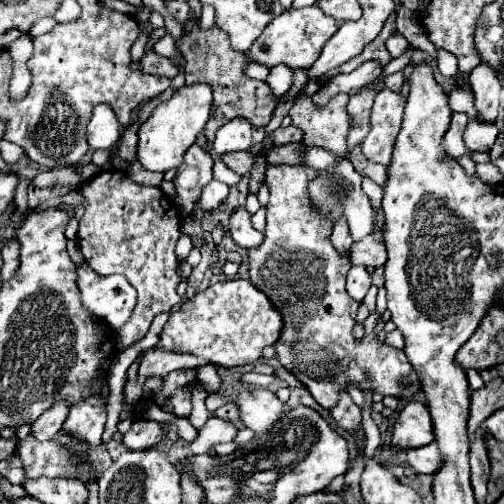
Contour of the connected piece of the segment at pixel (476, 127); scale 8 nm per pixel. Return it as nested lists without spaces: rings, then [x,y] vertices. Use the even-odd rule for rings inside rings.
[[[470,119],[468,129],[464,131],[464,145],[470,153],[474,151],[490,151],[498,137],[498,127],[494,123],[478,123]]]

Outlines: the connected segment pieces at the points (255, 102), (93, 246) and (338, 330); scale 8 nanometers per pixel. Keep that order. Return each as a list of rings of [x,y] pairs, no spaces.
[[[190,11],[190,19],[184,25],[184,33],[176,41],[176,47],[186,59],[186,71],[184,71],[186,85],[202,81],[214,89],[214,105],[210,111],[210,121],[204,127],[204,135],[210,145],[214,141],[214,133],[218,131],[218,127],[222,127],[224,123],[228,123],[236,117],[242,117],[242,119],[254,123],[256,127],[268,125],[280,97],[276,97],[272,93],[272,89],[266,81],[250,79],[244,73],[244,67],[250,63],[250,59],[246,57],[246,53],[232,49],[232,45],[228,41],[228,33],[224,33],[216,25],[210,29],[200,29],[200,19],[196,19],[194,13]]]
[[[116,169],[98,173],[96,177],[82,183],[78,191],[86,199],[86,211],[80,219],[80,229],[78,229],[78,243],[86,263],[100,275],[112,275],[112,273],[124,275],[130,281],[130,285],[138,291],[138,305],[132,313],[132,319],[128,321],[128,325],[124,325],[124,329],[118,331],[118,347],[126,349],[138,343],[146,335],[152,319],[158,313],[172,311],[176,309],[176,305],[182,303],[182,297],[176,293],[180,275],[178,275],[178,259],[174,253],[176,241],[180,239],[178,207],[158,187],[138,185],[124,171],[116,171]]]
[[[303,165],[266,167],[270,203],[266,207],[264,241],[256,249],[248,249],[248,275],[250,283],[280,309],[284,325],[274,345],[276,359],[328,411],[336,407],[340,393],[348,391],[350,383],[356,383],[362,391],[412,399],[422,387],[404,353],[380,343],[374,333],[362,339],[352,335],[358,313],[358,301],[346,291],[346,275],[352,263],[330,241],[334,223],[310,203],[308,183],[316,177],[316,169]]]

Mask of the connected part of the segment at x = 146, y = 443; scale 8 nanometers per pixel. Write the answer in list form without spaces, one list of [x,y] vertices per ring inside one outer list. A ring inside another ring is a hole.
[[[136,421],[132,423],[132,427],[124,433],[124,445],[126,449],[134,449],[134,451],[144,451],[144,449],[152,449],[154,445],[160,443],[162,439],[162,427],[156,421]]]

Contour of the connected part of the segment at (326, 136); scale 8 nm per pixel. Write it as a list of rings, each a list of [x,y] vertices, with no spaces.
[[[338,93],[332,97],[332,101],[326,107],[316,107],[310,97],[300,97],[296,105],[290,109],[292,125],[304,131],[304,141],[306,145],[322,147],[338,157],[346,155],[346,133],[348,133],[348,113],[344,113],[348,105],[348,93]]]

